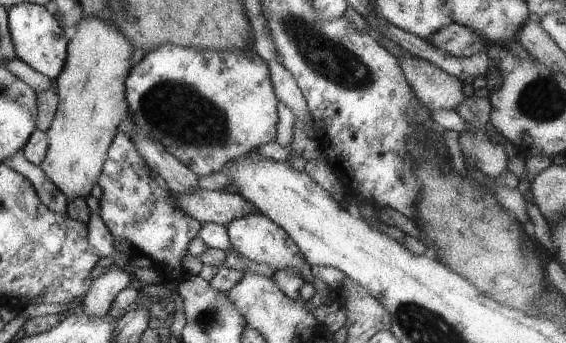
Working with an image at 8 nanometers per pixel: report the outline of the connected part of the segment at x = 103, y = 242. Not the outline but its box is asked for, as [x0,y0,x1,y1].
[87,213,134,267]

